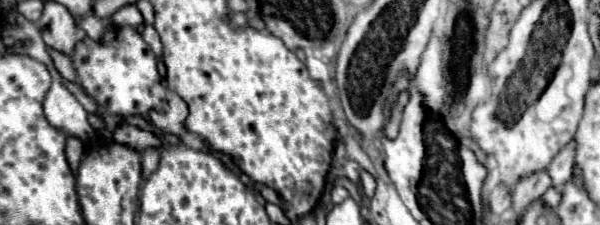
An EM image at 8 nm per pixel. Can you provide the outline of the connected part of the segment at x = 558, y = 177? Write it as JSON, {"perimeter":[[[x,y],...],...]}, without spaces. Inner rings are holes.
{"perimeter":[[[569,142],[551,162],[547,174],[553,180],[553,188],[563,188],[565,182],[571,180],[575,166],[575,142]]]}

